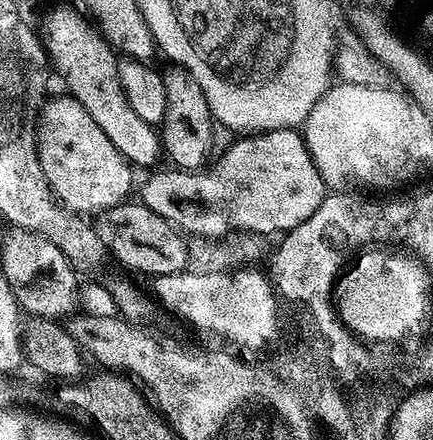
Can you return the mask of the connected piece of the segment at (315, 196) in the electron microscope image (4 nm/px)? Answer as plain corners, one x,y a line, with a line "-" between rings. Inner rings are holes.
292,127
258,131
235,141
217,158
221,166
217,176
223,182
233,182
233,186
239,186
239,200
247,202
247,222
263,230
280,228
285,234
320,207
325,198
325,182
317,172
300,131

